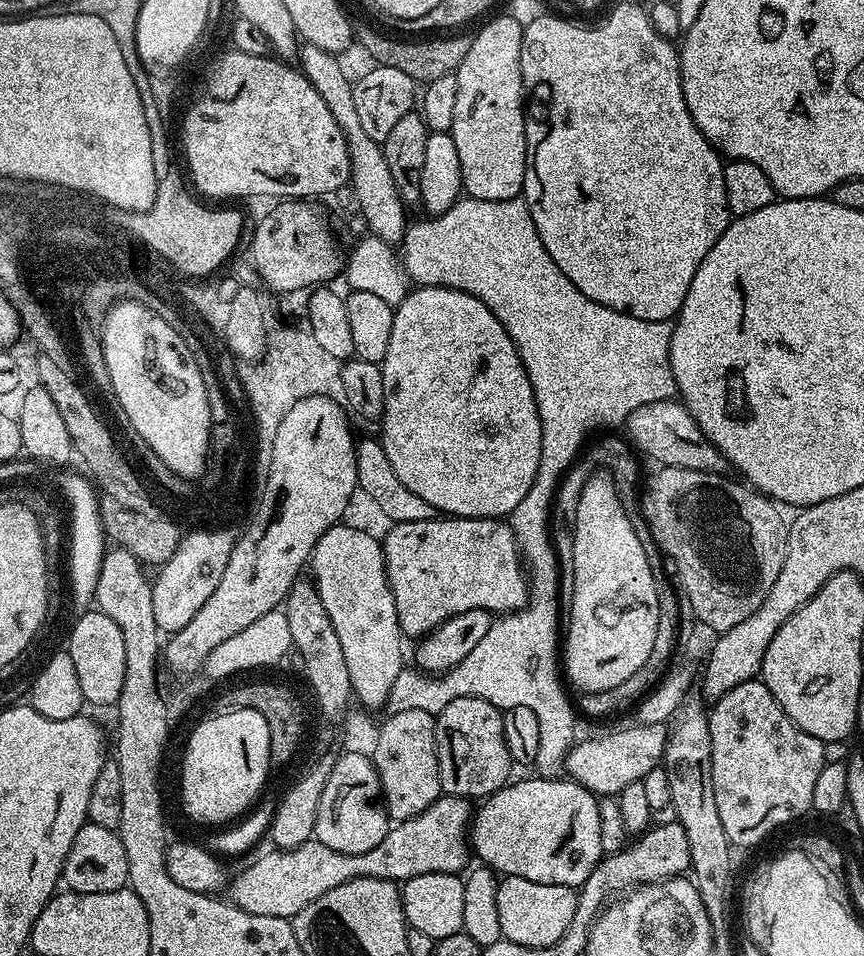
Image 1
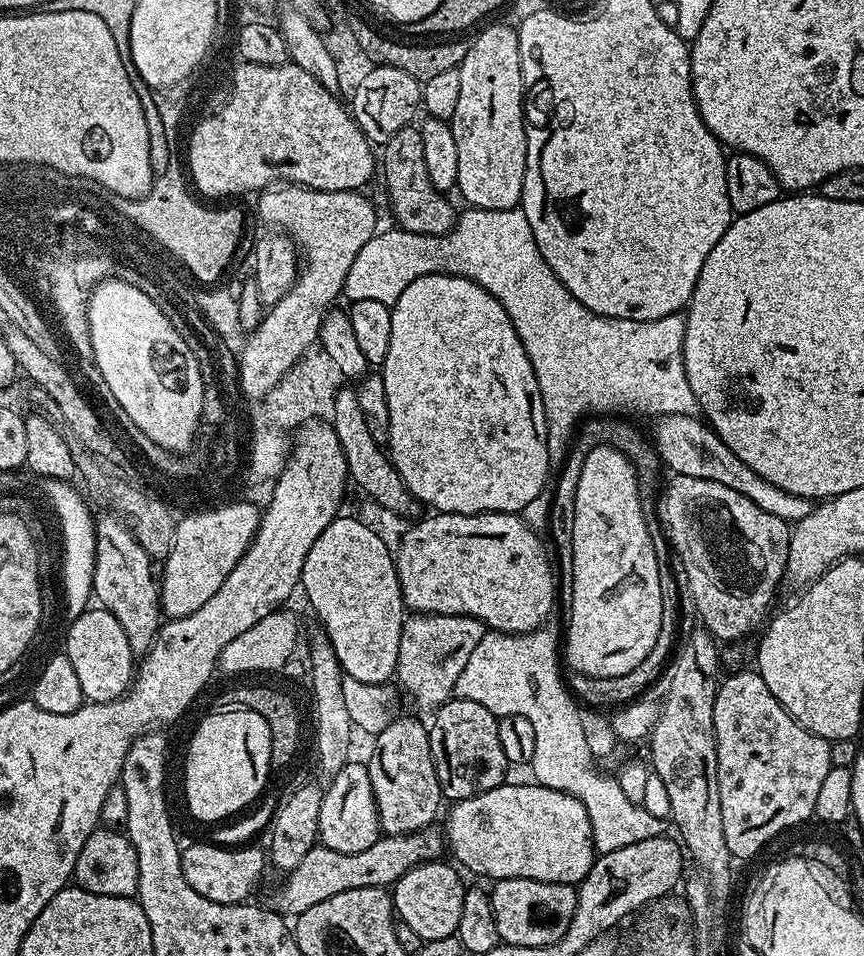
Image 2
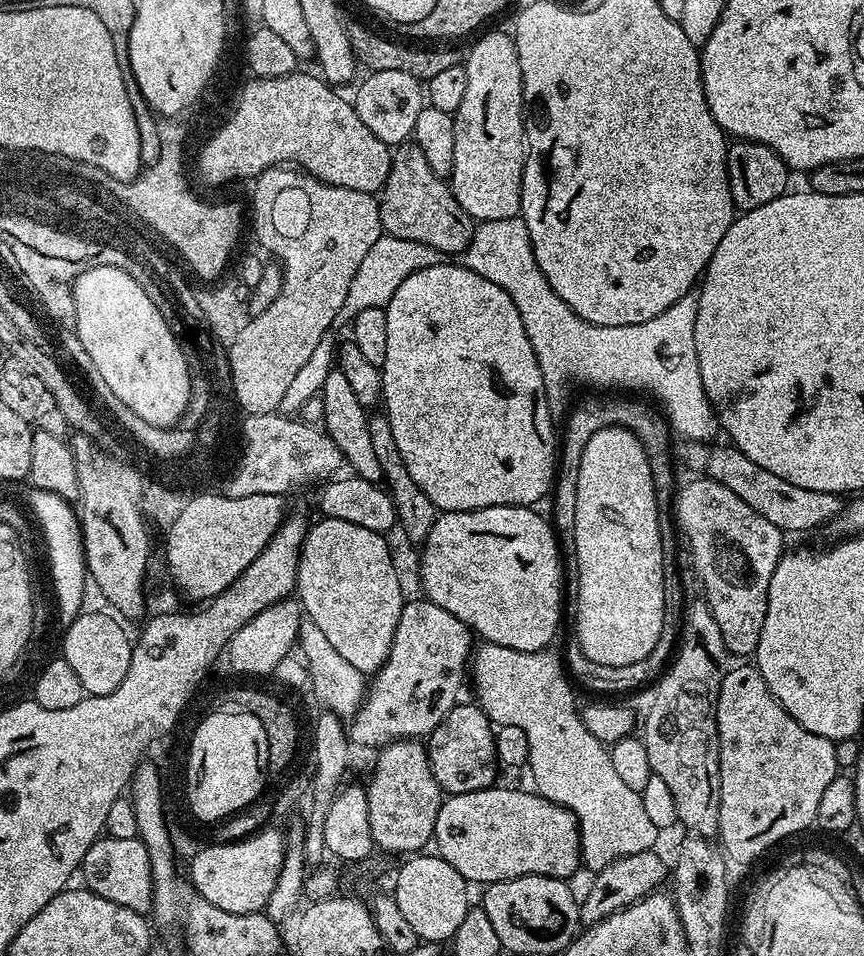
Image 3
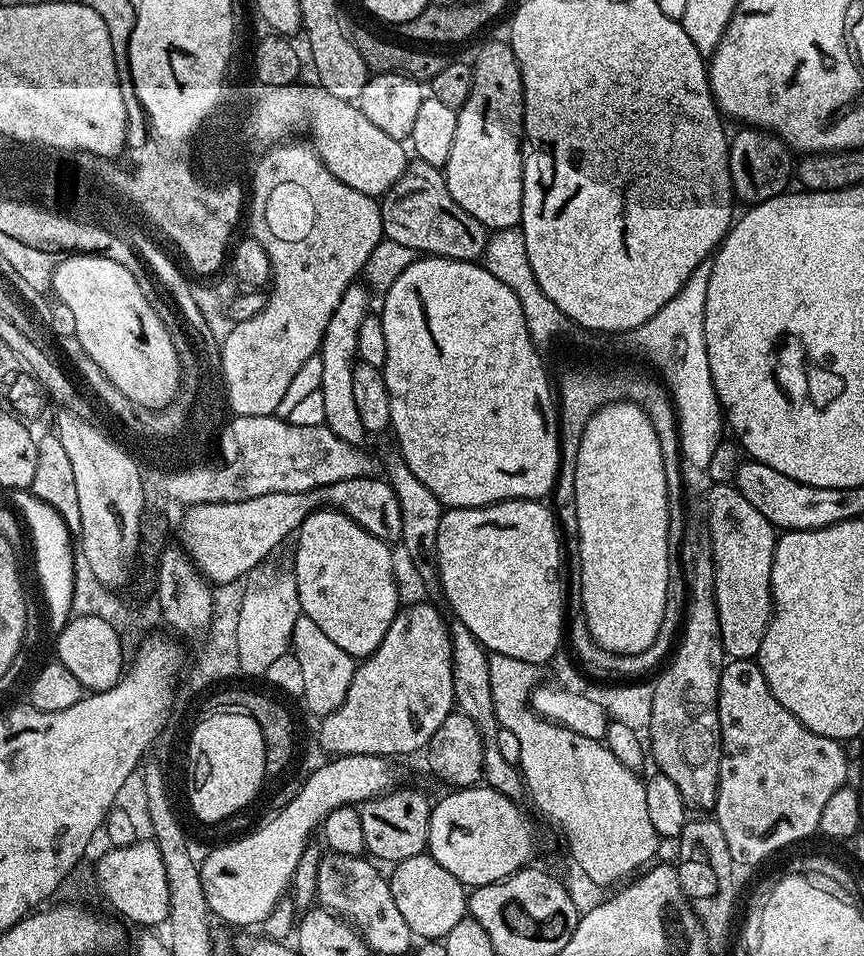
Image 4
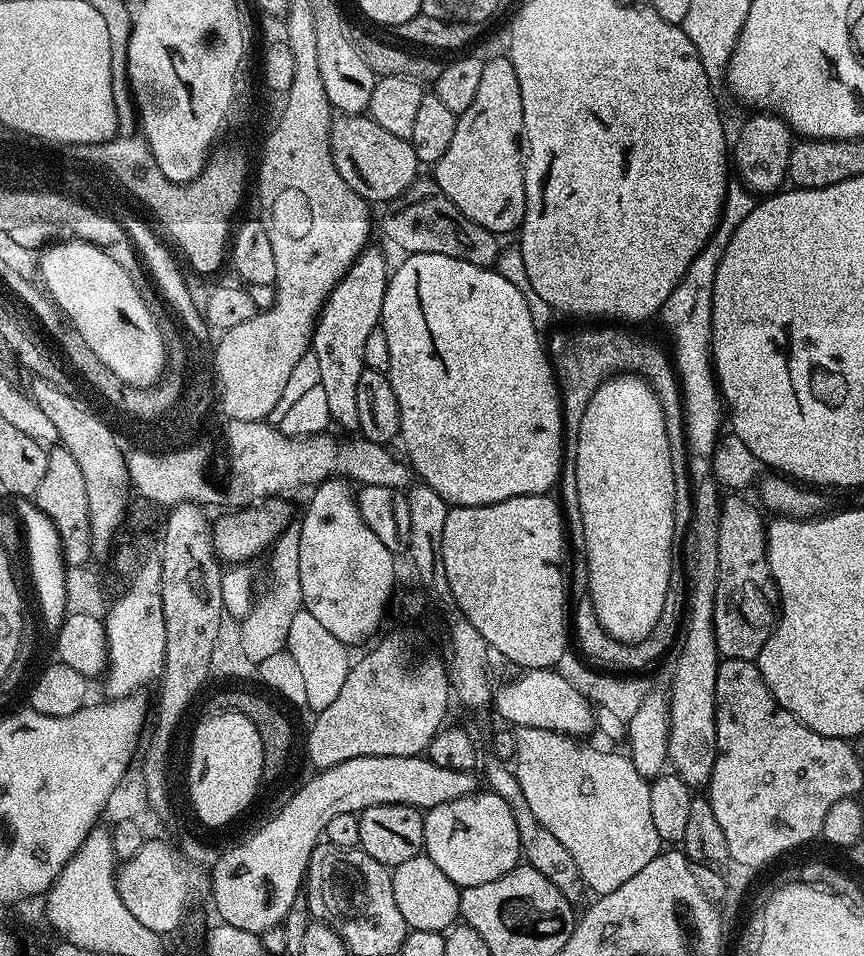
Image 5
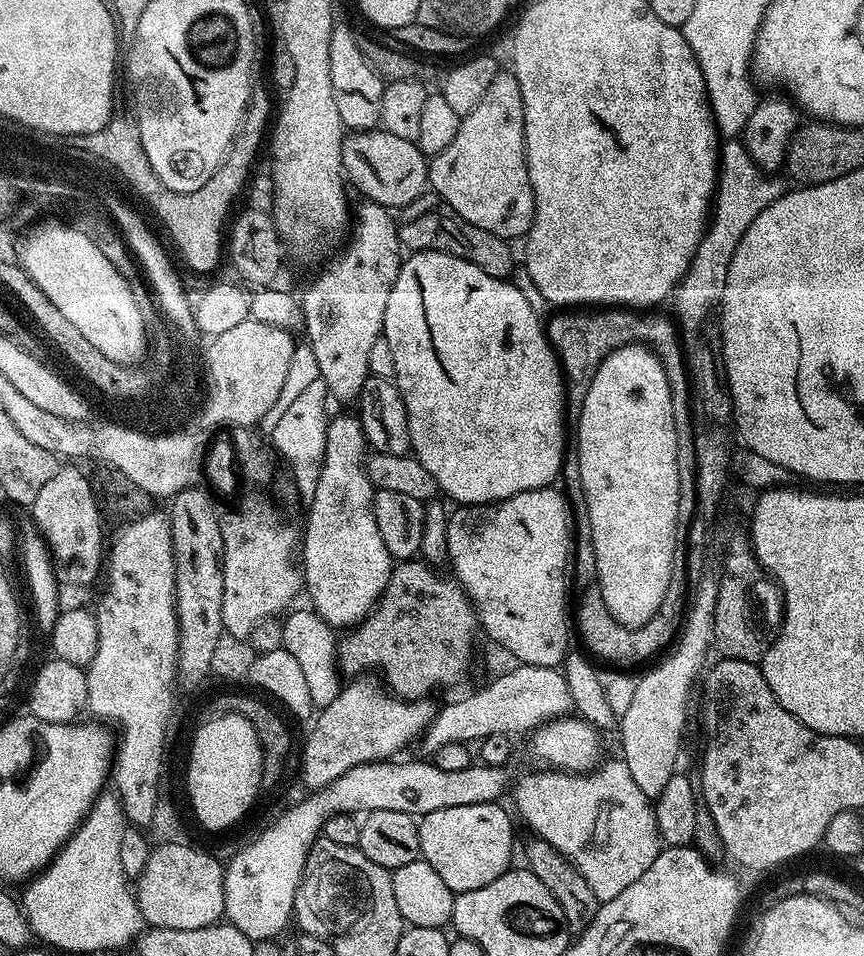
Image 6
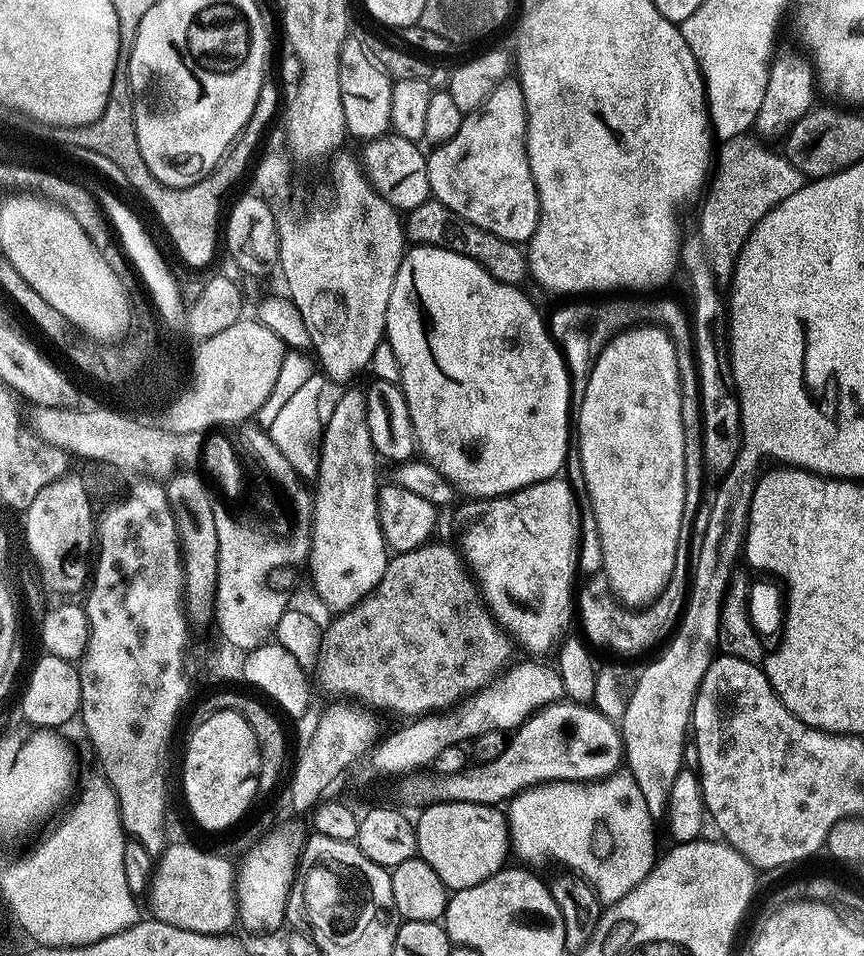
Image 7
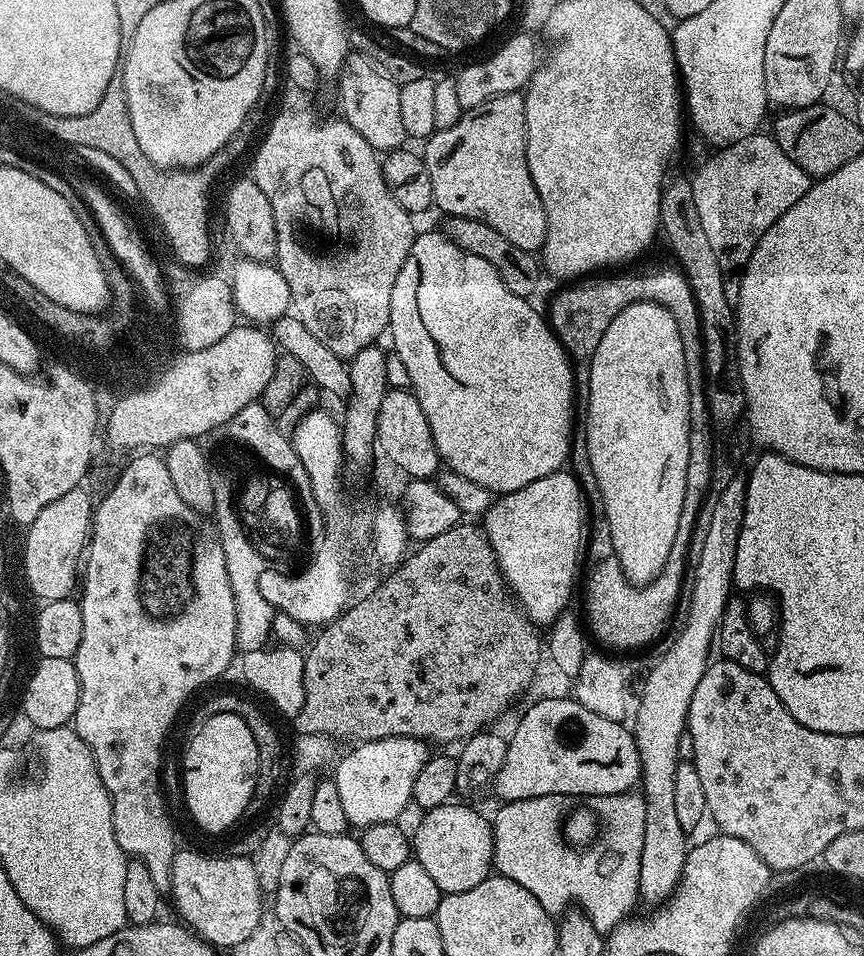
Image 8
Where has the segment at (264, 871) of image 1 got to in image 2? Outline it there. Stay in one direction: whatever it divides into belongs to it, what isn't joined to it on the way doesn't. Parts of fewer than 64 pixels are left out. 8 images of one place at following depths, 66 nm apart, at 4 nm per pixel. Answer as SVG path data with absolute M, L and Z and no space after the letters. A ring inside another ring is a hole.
M439 827L423 828L411 832L409 836L385 836L370 846L370 850L358 850L358 854L342 854L338 850L330 850L323 846L315 846L302 858L291 872L283 877L284 885L276 896L275 907L281 913L295 918L310 906L318 906L318 902L326 902L326 898L334 898L334 894L342 894L342 890L362 890L363 888L388 888L395 884L406 870L428 860L439 860L446 852L446 836Z

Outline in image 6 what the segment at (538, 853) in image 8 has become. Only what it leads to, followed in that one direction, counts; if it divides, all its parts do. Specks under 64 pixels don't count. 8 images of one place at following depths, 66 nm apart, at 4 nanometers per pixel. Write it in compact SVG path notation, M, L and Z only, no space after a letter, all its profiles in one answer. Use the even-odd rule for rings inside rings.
M609 759L601 763L598 770L587 774L562 772L559 770L536 770L520 784L516 792L516 808L520 816L533 828L535 835L554 845L564 853L586 878L591 888L598 890L601 897L613 900L630 886L630 882L638 882L646 870L650 870L650 862L658 858L662 841L656 825L656 810L653 801L638 788L633 775L625 766L623 759Z

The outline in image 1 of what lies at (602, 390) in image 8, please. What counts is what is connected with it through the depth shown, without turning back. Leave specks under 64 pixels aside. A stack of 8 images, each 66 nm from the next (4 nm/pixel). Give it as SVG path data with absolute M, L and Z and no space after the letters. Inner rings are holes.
M597 478L588 484L588 492L582 493L580 524L576 524L576 605L567 613L566 635L562 640L562 668L567 683L581 688L579 691L584 694L622 686L628 672L636 672L640 660L648 656L652 636L656 636L656 592L652 592L652 576L648 576L644 552L640 552L636 536L632 536L628 520L620 516L620 504L616 504L616 496L612 496L612 484Z

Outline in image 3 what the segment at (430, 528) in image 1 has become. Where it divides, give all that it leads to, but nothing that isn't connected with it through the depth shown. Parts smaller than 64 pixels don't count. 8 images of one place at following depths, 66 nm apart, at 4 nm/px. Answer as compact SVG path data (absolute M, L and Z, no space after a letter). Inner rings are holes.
M515 504L514 506L490 506L469 512L440 512L430 534L424 539L424 543L419 549L421 586L423 595L427 599L442 606L442 610L450 610L450 614L454 614L454 618L458 618L467 628L472 629L481 641L498 646L510 646L512 650L522 650L531 654L549 647L553 643L552 639L555 638L556 631L560 628L560 556L562 558L562 548L558 543L558 536L553 525L549 521L547 524L536 511L535 507Z

